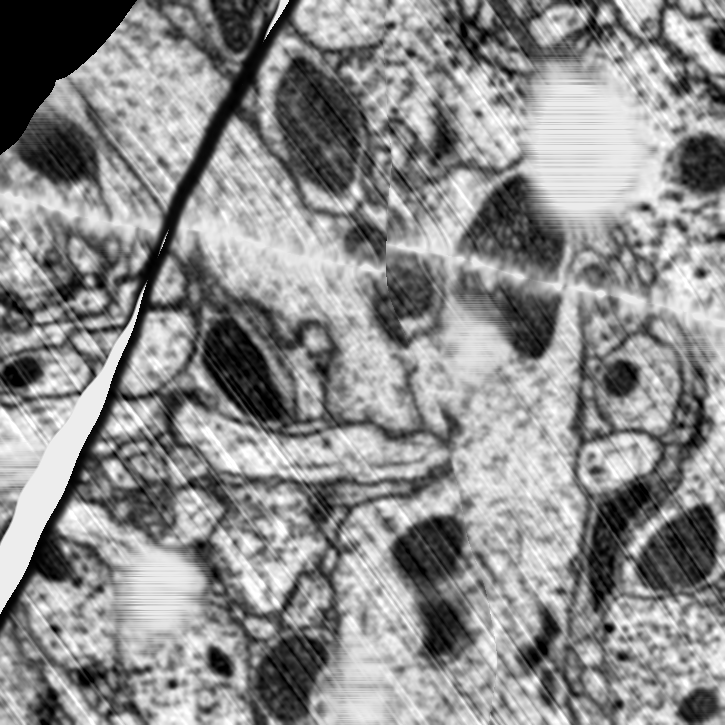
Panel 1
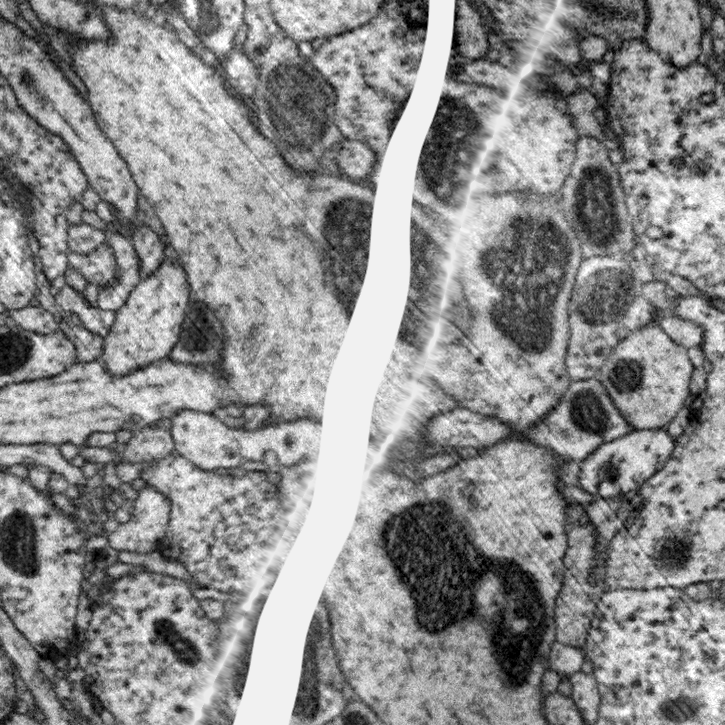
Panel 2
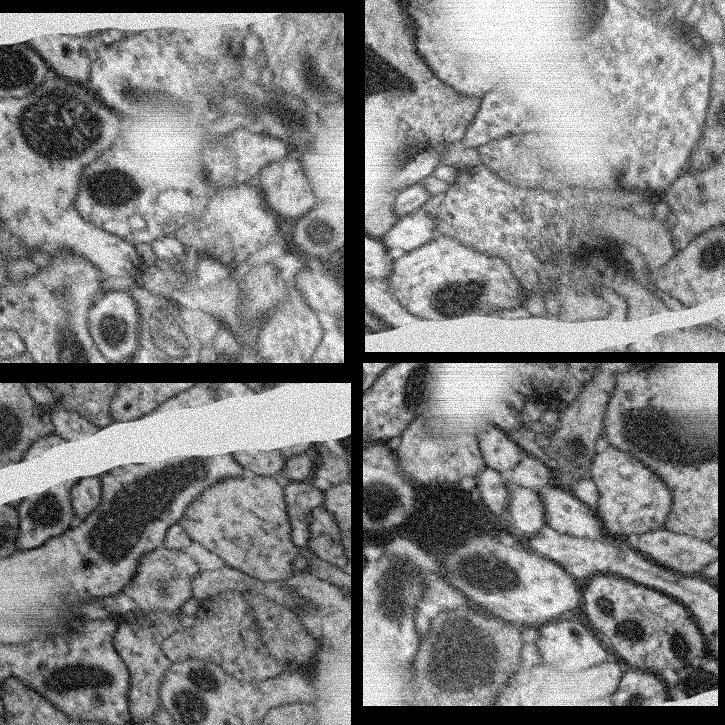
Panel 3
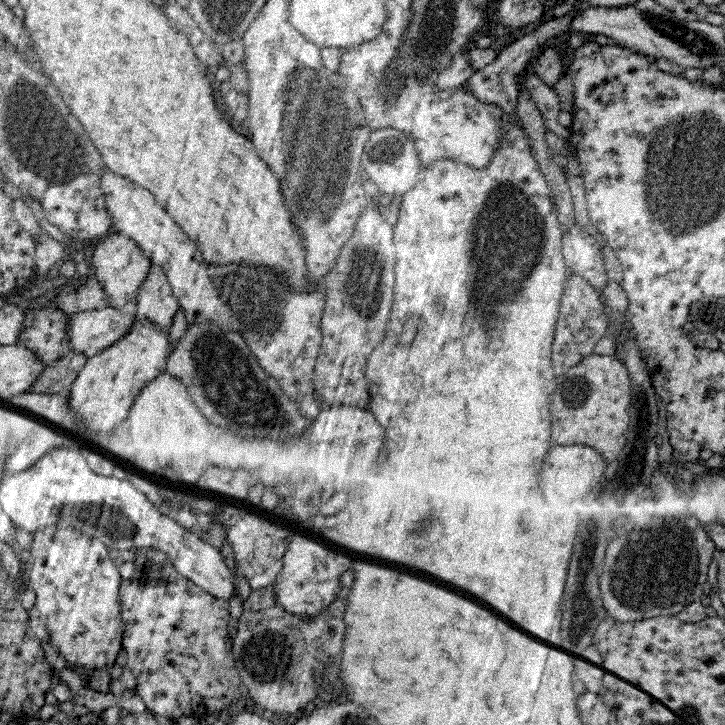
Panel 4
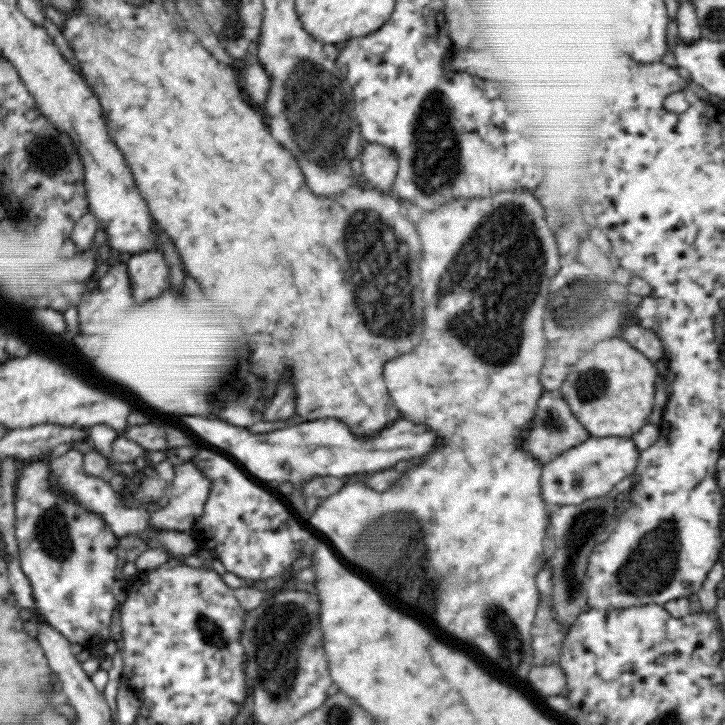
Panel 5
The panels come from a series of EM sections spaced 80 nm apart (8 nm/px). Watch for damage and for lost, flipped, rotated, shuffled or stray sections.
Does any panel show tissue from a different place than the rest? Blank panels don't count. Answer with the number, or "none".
3

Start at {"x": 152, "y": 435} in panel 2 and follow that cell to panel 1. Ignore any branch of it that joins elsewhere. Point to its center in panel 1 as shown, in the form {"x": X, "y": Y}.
{"x": 182, "y": 465}

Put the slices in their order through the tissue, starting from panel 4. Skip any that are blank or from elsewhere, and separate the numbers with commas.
4, 1, 5, 2

